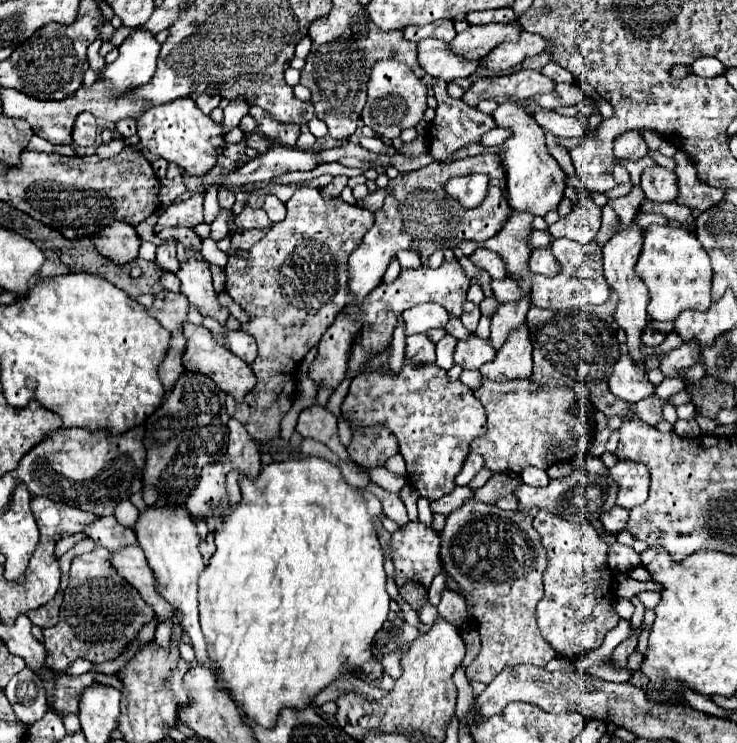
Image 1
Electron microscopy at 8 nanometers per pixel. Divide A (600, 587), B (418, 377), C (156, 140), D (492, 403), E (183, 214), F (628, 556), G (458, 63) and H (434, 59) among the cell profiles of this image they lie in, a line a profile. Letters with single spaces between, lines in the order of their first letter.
A
B
C
D
E
F
G H

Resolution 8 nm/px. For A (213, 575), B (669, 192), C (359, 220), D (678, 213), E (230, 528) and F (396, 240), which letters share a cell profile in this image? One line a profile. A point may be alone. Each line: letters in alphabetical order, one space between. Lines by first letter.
A E
B
C
D
F

